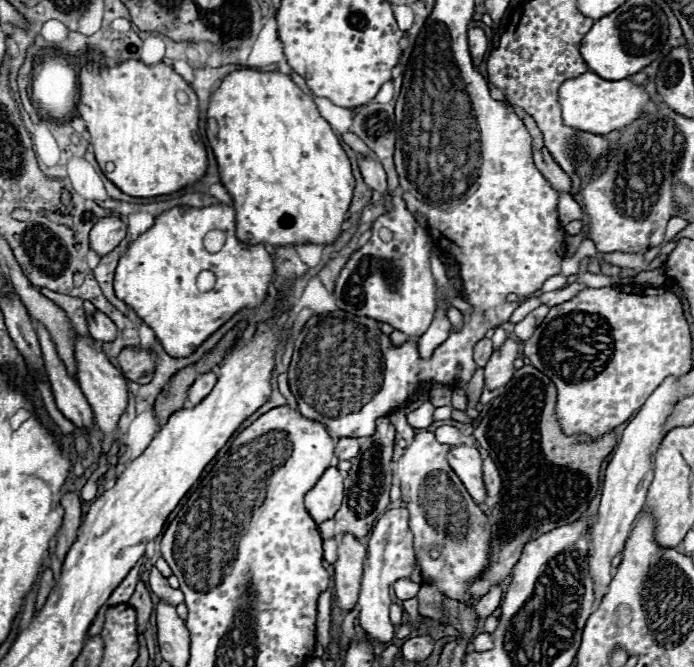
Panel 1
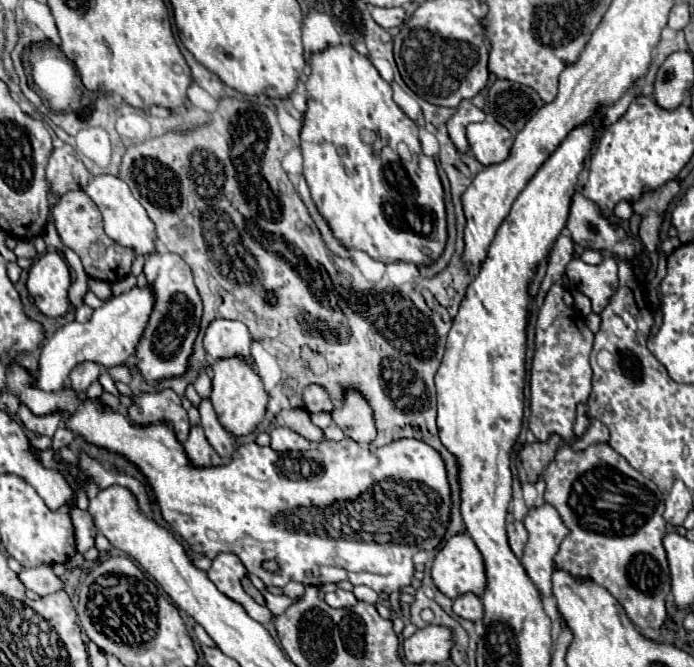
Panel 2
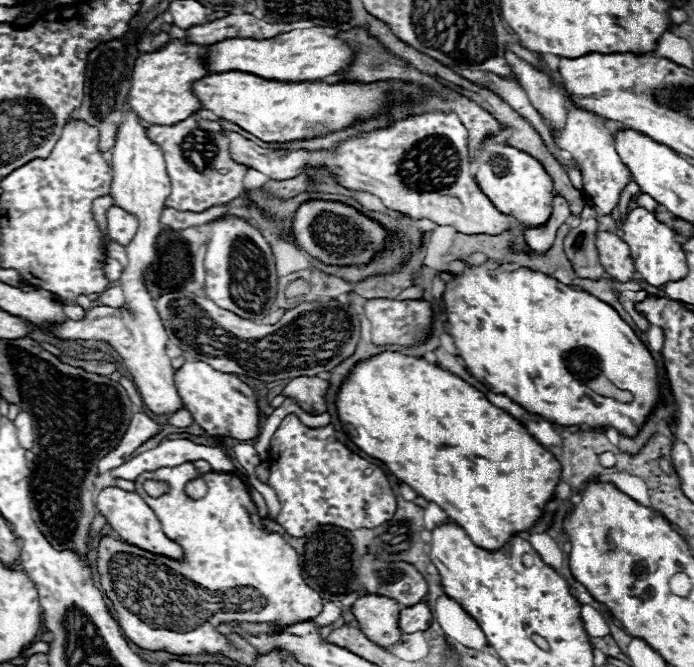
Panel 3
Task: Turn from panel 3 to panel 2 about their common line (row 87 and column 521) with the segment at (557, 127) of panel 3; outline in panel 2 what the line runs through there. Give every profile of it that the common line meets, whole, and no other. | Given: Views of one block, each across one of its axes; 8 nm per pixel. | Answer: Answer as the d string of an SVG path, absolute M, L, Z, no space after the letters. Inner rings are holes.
M510 520L506 524L506 530L508 530L508 542L510 542L510 548L512 552L516 554L516 558L522 556L522 550L528 542L528 530L524 528L524 524L520 520Z

